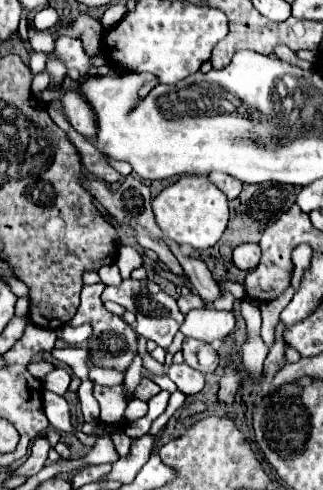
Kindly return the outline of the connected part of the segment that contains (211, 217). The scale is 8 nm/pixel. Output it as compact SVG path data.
M180 176L152 200L152 208L160 230L168 238L178 244L190 244L196 250L212 248L228 224L228 198L208 180L208 176Z

